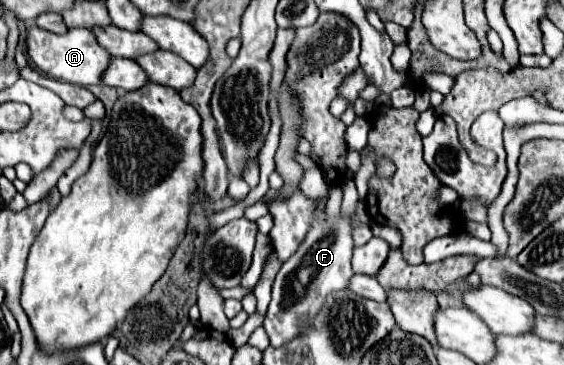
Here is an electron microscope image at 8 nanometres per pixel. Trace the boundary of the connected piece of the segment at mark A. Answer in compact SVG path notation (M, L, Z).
M29 26L27 30L27 52L31 62L45 72L51 78L59 78L63 82L71 82L77 86L89 86L89 84L99 84L103 72L109 66L111 54L99 46L91 30L85 28L73 28L67 34L59 36L47 30L41 30L37 26Z

